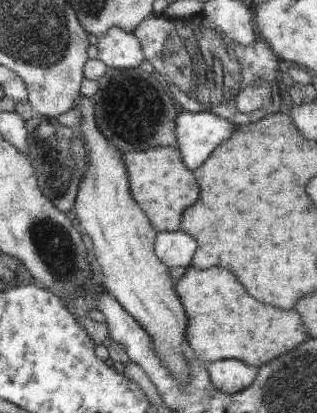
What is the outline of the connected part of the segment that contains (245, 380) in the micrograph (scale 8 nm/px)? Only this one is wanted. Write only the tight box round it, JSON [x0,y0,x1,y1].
[206,360,258,394]

